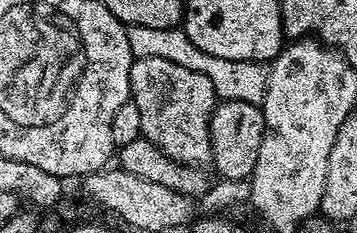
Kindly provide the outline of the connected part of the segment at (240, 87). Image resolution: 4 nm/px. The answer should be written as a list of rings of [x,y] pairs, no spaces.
[[[135,25],[127,30],[127,42],[131,44],[134,59],[143,57],[164,57],[166,61],[175,61],[175,65],[183,65],[183,69],[195,69],[195,73],[203,73],[213,82],[218,100],[247,101],[258,105],[264,104],[267,93],[267,77],[269,72],[265,63],[251,61],[227,61],[223,57],[211,57],[211,53],[203,53],[191,43],[191,37],[183,29],[147,29],[147,25]]]

